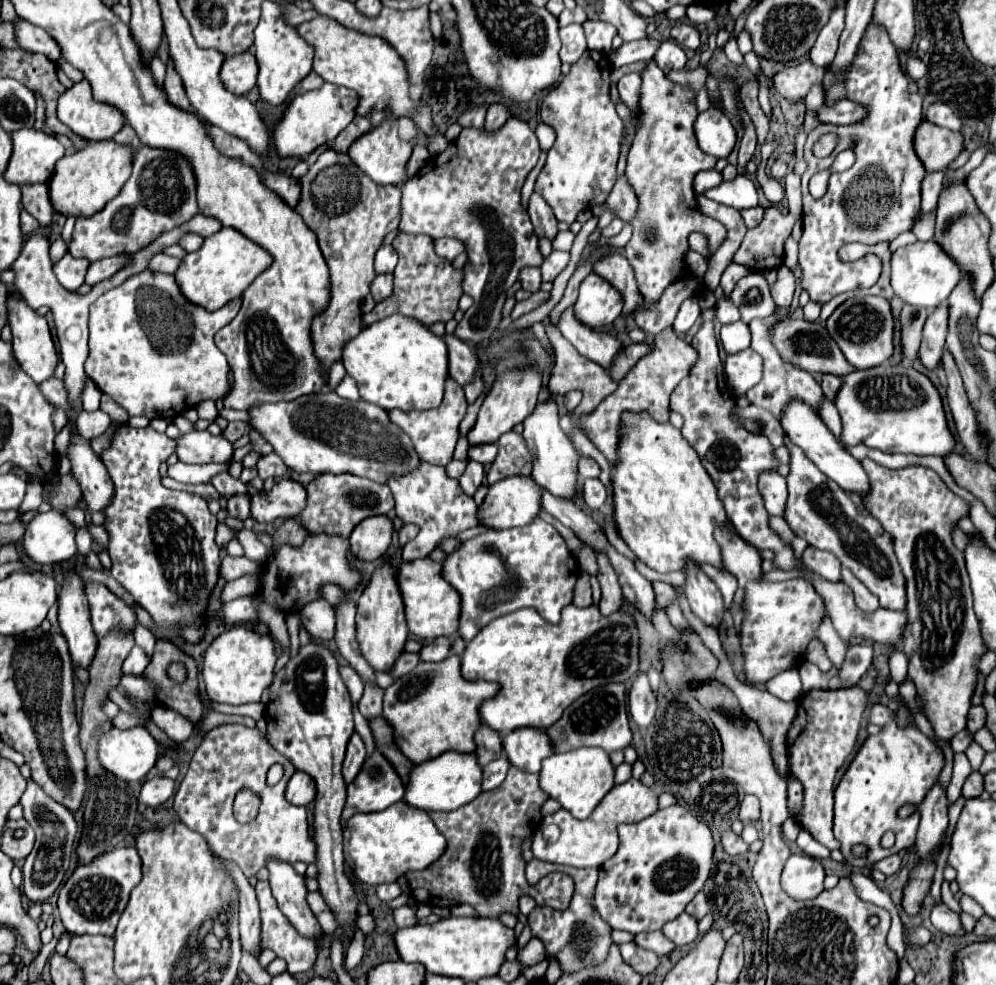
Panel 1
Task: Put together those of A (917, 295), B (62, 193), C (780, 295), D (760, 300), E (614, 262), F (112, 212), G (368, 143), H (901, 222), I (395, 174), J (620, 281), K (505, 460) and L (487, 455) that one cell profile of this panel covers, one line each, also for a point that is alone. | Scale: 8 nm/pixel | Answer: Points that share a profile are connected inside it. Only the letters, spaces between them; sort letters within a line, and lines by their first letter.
A
B
C
D
E J
F
G I
H
K
L

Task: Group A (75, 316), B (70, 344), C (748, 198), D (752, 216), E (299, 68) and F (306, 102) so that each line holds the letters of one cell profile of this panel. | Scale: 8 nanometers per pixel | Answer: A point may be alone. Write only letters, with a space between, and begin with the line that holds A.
A B
C
D
E
F

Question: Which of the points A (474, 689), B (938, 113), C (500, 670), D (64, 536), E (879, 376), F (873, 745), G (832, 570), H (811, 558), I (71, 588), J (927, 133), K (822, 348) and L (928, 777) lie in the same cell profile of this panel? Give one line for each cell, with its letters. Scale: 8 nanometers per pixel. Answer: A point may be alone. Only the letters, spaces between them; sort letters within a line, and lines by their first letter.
A
B
C
D
E
F L
G H
I
J
K

